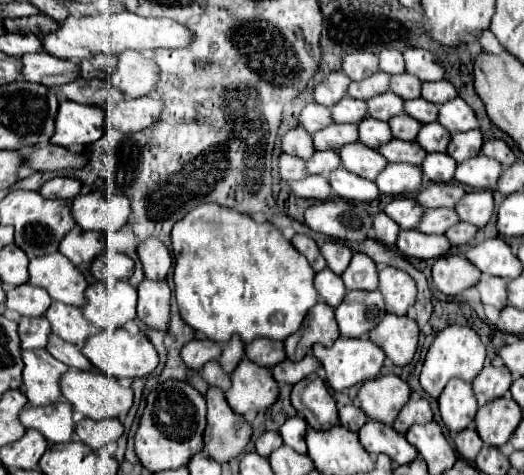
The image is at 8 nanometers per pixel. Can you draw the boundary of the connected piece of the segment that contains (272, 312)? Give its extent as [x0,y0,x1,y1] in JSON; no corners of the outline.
[171,204,317,342]

